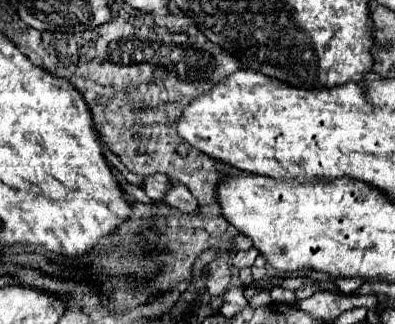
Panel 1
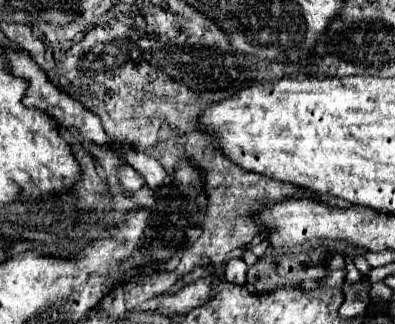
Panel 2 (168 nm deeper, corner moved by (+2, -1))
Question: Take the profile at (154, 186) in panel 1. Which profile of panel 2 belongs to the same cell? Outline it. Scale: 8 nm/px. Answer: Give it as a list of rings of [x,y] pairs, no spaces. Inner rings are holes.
[[[123,165],[119,169],[119,181],[129,193],[135,193],[145,185],[145,177],[141,173],[137,173],[131,165]]]

